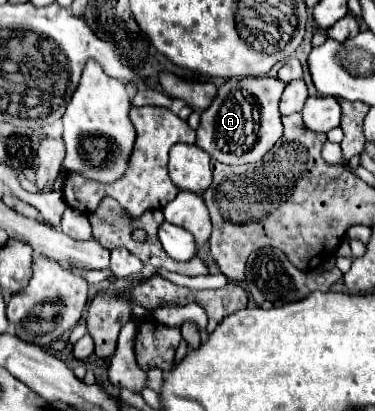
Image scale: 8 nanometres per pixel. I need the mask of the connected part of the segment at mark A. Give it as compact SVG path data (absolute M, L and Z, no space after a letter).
M230 78L220 86L212 106L202 112L198 126L198 146L222 164L258 162L282 136L278 102L284 90L280 78Z

